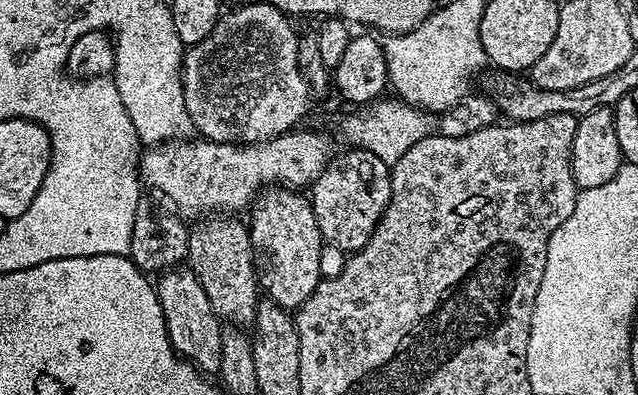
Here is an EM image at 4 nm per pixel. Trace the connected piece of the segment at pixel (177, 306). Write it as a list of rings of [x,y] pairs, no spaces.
[[[171,268],[157,275],[156,289],[160,308],[164,312],[166,331],[174,351],[207,375],[217,375],[222,359],[220,344],[224,326],[212,308],[208,292],[204,292],[200,280],[196,280],[196,276],[189,268]]]

